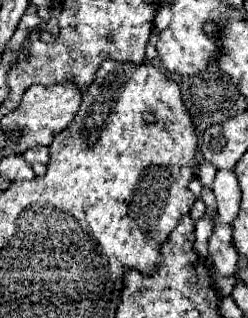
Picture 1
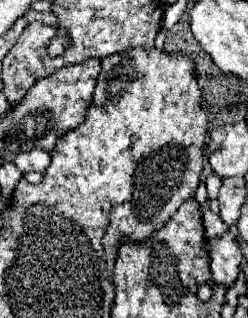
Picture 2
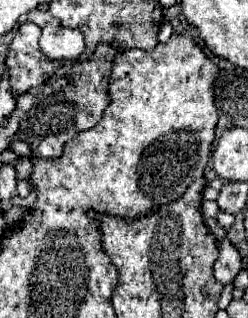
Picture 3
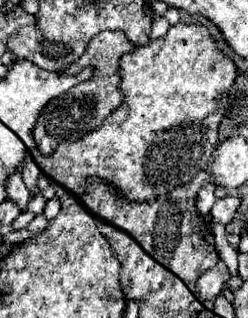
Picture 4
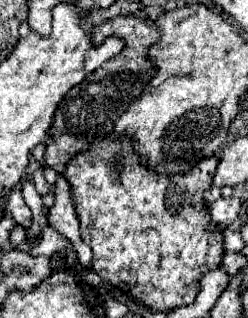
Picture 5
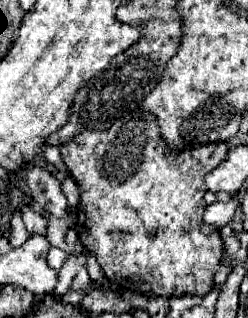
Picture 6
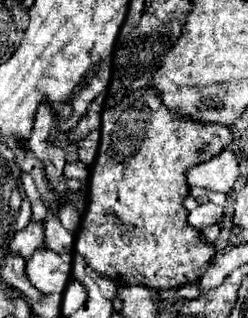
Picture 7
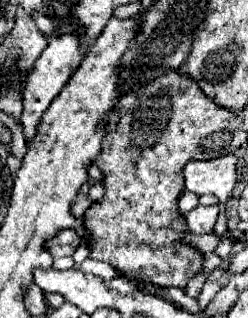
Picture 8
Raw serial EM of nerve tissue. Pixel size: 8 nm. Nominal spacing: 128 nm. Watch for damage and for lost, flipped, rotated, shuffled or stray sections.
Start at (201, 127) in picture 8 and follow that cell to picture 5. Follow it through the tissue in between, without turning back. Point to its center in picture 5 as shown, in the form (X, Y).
(151, 235)

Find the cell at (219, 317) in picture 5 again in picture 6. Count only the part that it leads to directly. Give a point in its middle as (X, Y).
(228, 301)

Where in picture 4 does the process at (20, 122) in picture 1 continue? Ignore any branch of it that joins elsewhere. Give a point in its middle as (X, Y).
(70, 116)

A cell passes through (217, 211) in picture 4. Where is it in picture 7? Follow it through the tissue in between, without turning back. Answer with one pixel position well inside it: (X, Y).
(203, 217)

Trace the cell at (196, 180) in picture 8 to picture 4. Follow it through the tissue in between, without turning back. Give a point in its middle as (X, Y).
(234, 162)

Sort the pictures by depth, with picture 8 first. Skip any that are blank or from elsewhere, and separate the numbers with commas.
8, 7, 6, 5, 4, 3, 2, 1

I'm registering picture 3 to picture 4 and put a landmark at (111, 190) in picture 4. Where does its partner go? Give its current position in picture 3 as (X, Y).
(118, 183)

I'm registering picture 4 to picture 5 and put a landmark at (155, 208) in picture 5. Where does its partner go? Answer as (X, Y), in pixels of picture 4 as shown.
(150, 213)

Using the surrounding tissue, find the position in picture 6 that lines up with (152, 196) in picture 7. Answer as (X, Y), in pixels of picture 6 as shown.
(159, 198)

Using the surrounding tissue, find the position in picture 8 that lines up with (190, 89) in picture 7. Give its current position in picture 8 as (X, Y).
(201, 92)

